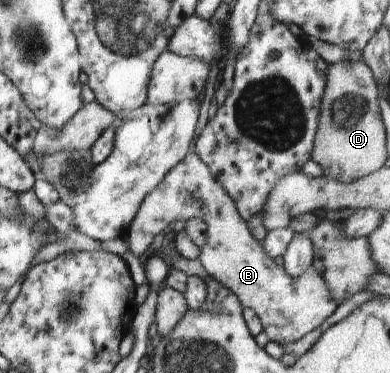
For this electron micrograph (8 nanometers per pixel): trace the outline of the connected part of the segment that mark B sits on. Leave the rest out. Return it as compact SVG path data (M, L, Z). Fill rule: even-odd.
M194 147L192 153L188 152L187 157L176 164L171 169L172 173L168 172L168 181L164 181L164 185L158 185L148 193L144 199L132 225L128 231L128 237L124 239L128 249L138 258L144 259L148 251L148 247L153 241L153 238L165 230L172 221L188 221L189 219L201 219L207 225L206 243L201 247L199 255L200 263L204 266L207 273L212 278L220 282L220 285L225 285L229 290L236 294L236 297L242 302L244 308L252 308L256 315L263 321L264 333L268 337L268 341L274 341L284 345L302 339L306 333L310 333L316 327L320 327L334 311L336 311L339 302L331 296L328 290L327 283L321 273L312 265L307 267L302 275L293 278L287 273L287 270L278 267L272 257L266 253L263 245L260 245L248 231L243 217L238 213L232 198L228 195L220 183L215 180L211 174L209 167L206 167L202 160L198 157Z

